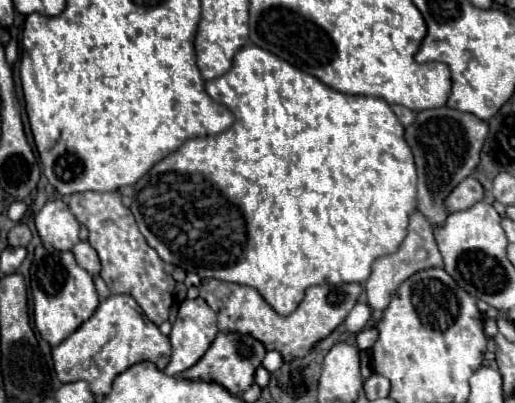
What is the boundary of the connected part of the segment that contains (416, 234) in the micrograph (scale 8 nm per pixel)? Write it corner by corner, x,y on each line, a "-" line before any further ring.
415,211
411,215
411,221
409,221
409,235
401,243
399,251
391,253
391,255
385,255
385,257
379,257
373,263
373,273
365,283
369,307
377,309
377,311
383,311
389,305
389,301
393,299
393,293
397,293
401,281
409,279
413,273
421,271
421,269
429,269
429,267
443,267
443,257
441,257
441,253
437,249
431,223
419,211

